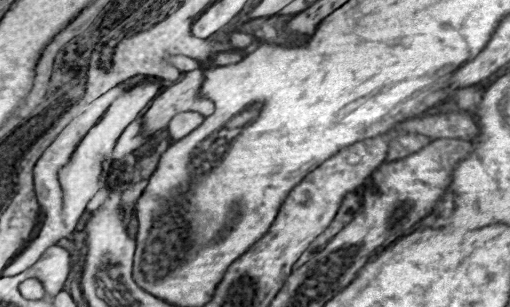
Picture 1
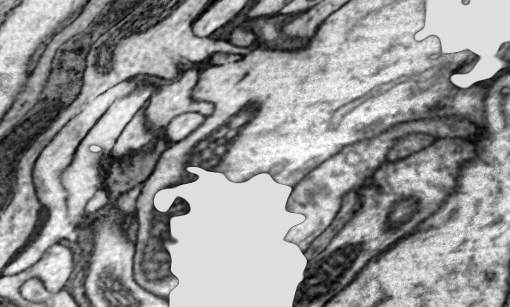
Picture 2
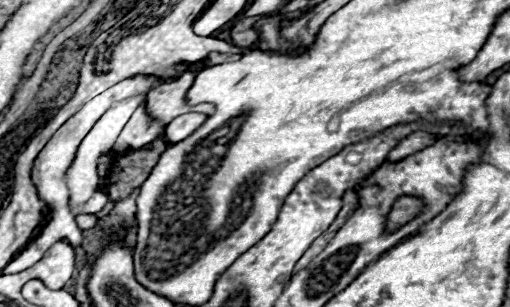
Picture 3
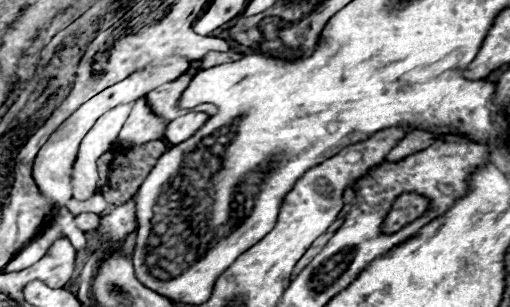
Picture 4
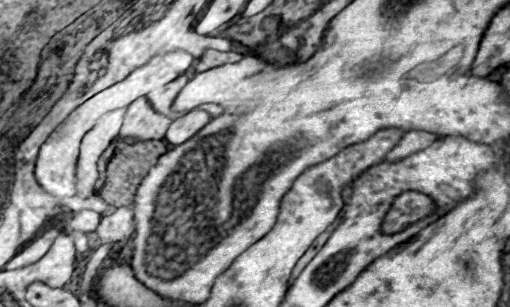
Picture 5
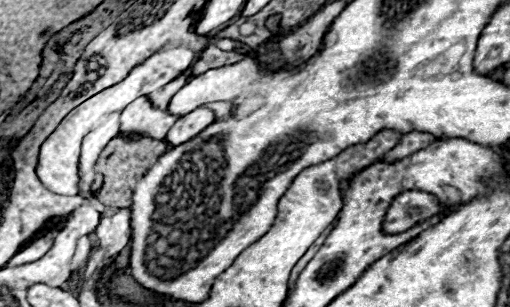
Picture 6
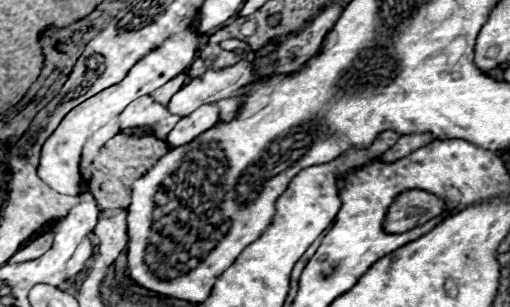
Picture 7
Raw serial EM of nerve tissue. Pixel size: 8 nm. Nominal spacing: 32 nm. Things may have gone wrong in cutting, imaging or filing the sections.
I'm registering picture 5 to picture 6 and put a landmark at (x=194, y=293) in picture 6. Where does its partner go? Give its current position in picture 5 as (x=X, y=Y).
(x=194, y=293)

